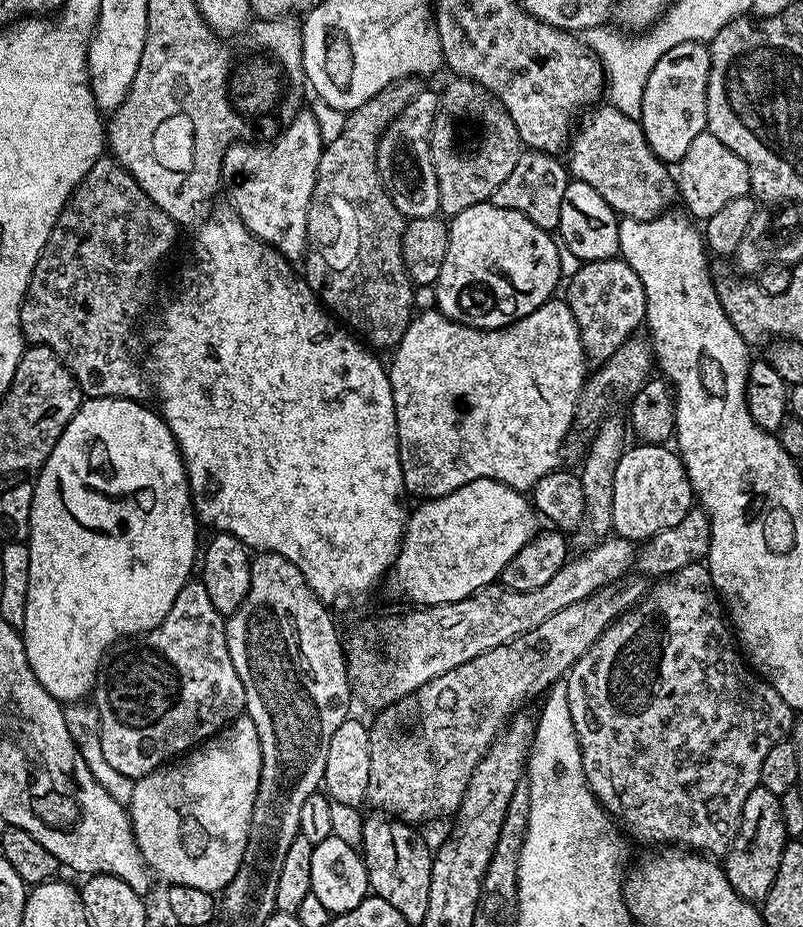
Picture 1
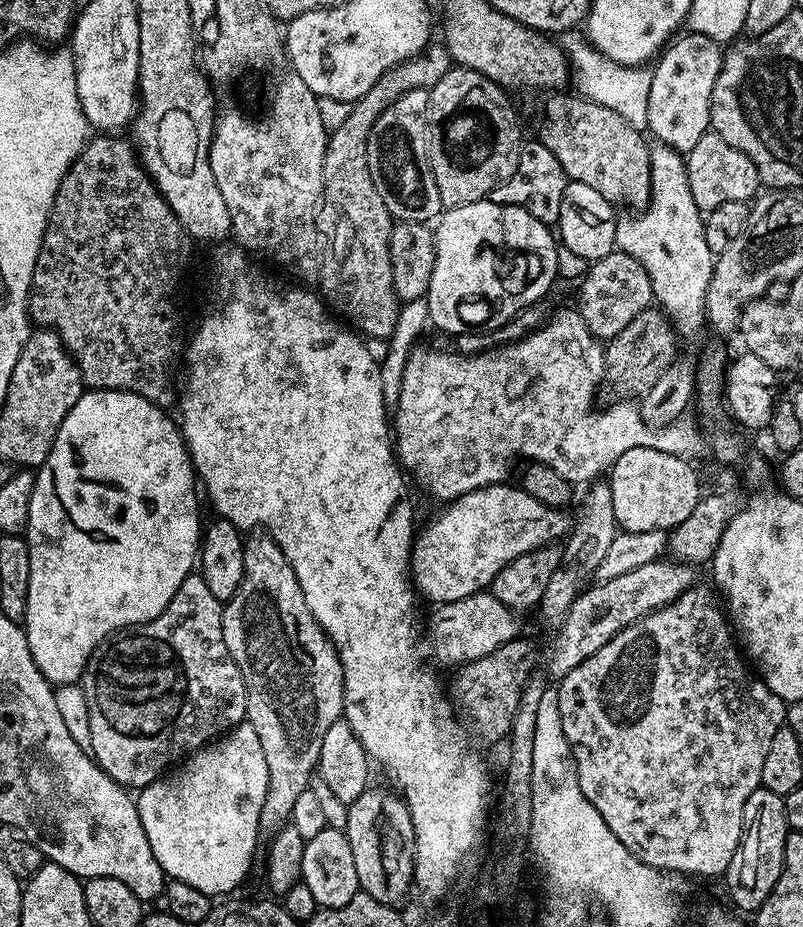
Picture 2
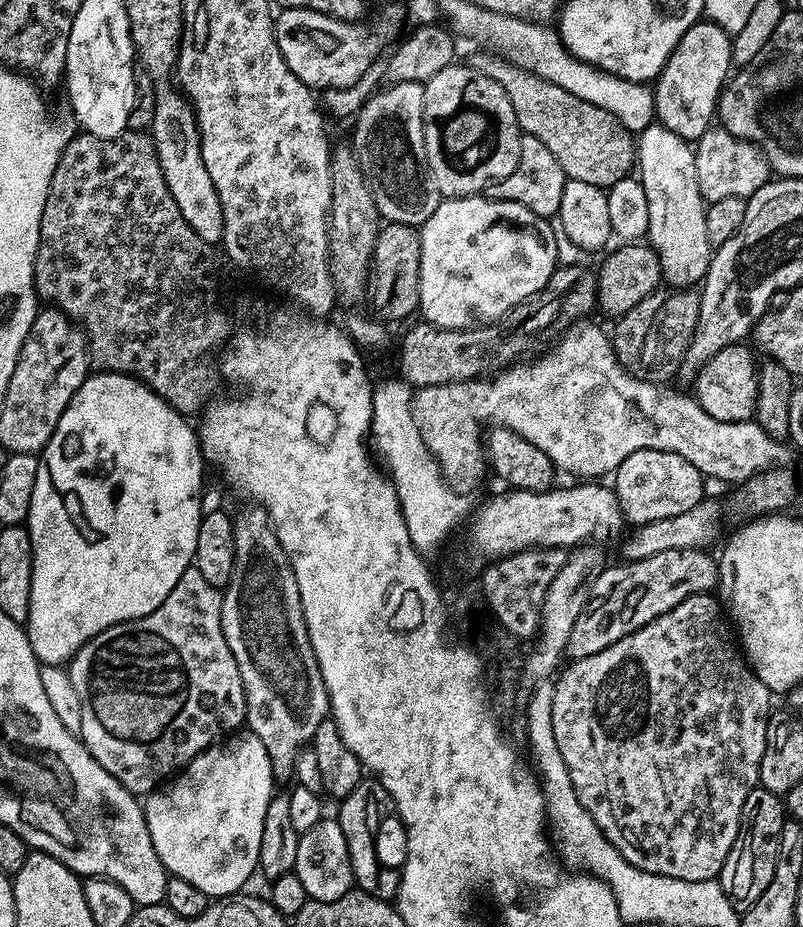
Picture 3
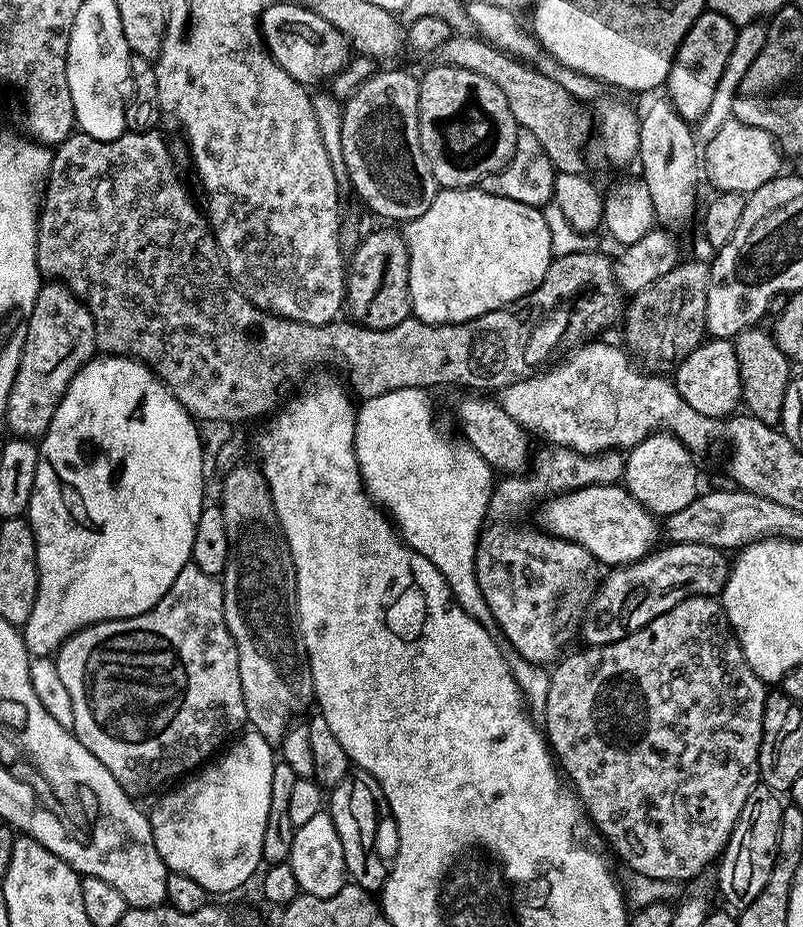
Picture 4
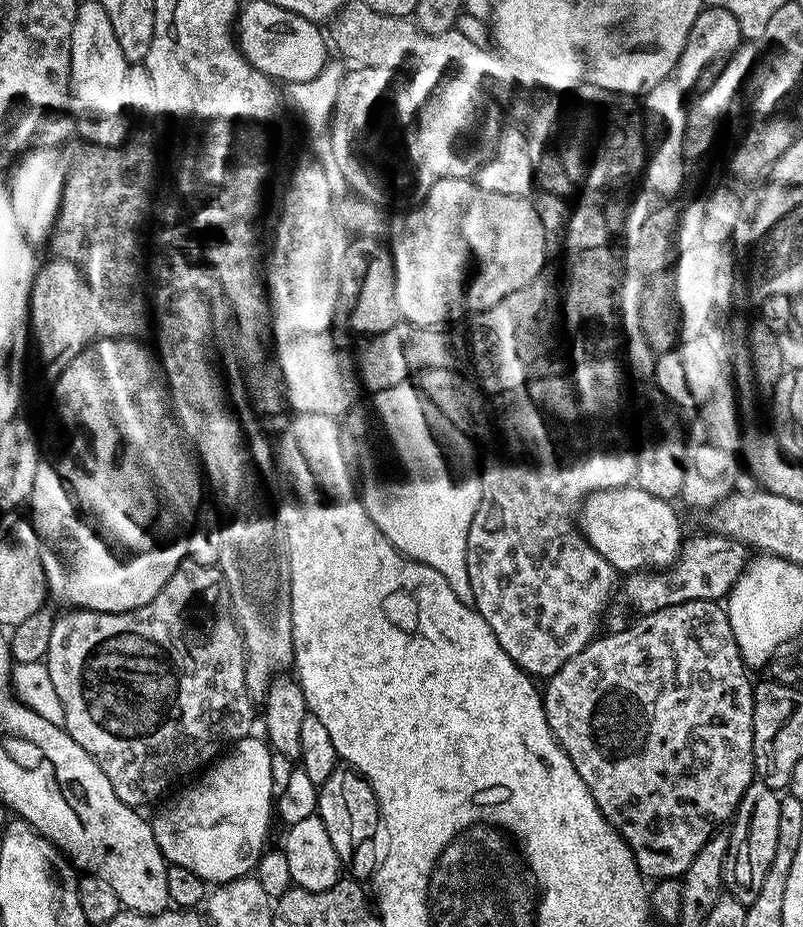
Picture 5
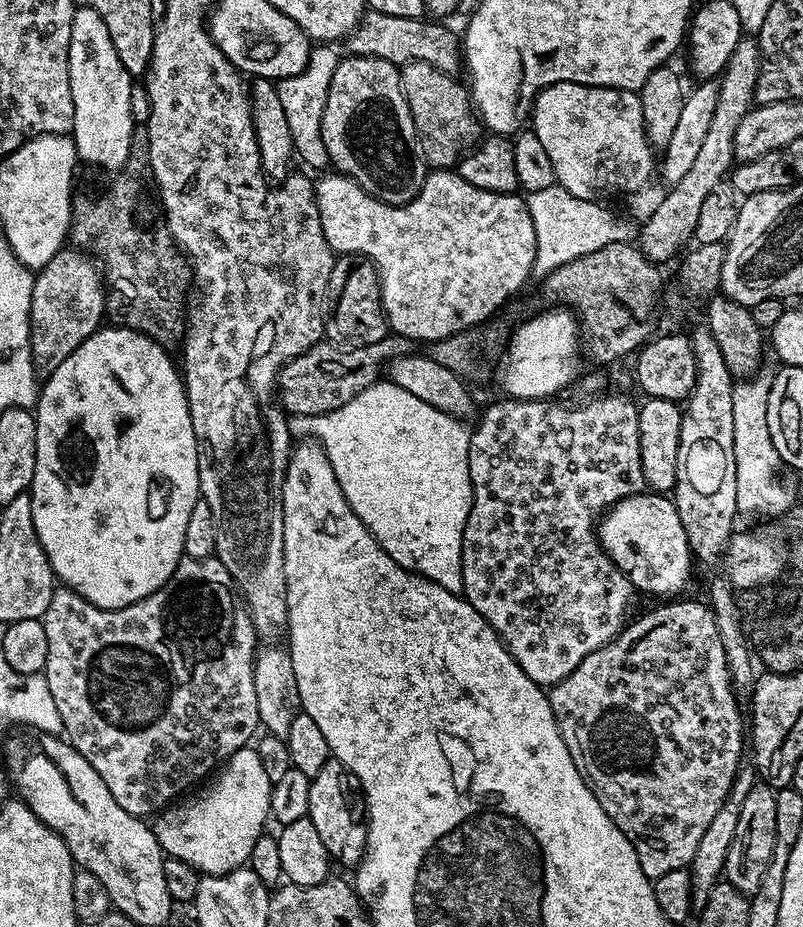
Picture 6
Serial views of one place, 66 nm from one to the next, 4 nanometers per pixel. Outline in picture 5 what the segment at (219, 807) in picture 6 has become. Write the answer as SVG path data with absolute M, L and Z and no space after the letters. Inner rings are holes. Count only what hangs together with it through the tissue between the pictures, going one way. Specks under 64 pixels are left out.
M249 734L243 740L236 741L219 759L207 765L199 773L199 776L201 776L197 784L190 785L173 804L166 805L156 817L151 817L152 833L158 842L158 850L162 850L164 859L168 861L169 865L177 864L178 866L186 866L186 870L194 870L194 874L198 874L198 878L202 878L212 886L228 884L231 880L241 880L243 876L249 875L255 869L256 863L258 863L266 848L264 839L268 836L268 823L274 820L274 793L272 790L272 775L270 774L270 762L274 753L271 747L261 737L260 740L256 737L256 734Z

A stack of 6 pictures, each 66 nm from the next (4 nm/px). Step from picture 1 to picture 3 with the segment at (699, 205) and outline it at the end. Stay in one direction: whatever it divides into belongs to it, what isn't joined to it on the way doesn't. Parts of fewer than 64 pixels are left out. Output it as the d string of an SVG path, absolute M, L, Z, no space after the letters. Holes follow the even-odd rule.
M713 126L706 134L702 134L702 138L695 141L694 151L694 170L698 170L698 190L703 194L705 201L747 198L770 179L768 160L760 147L730 134L722 126Z

